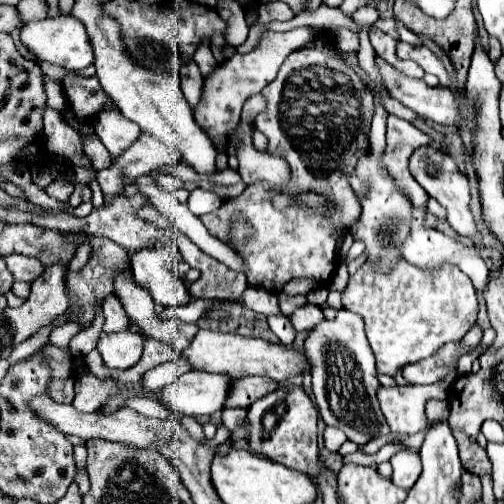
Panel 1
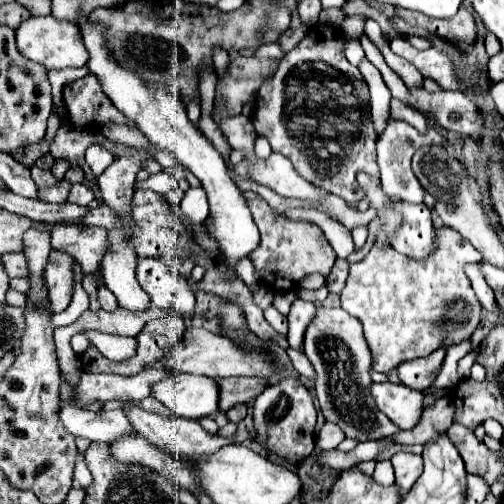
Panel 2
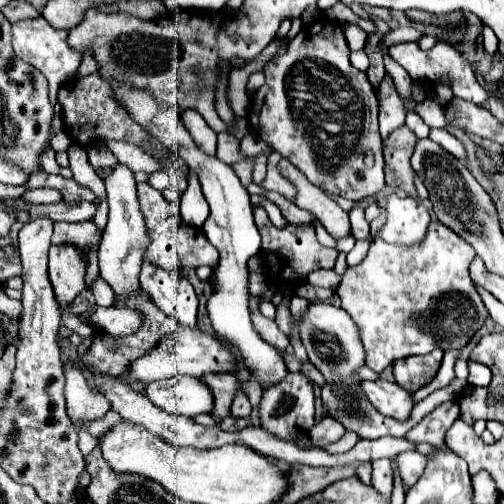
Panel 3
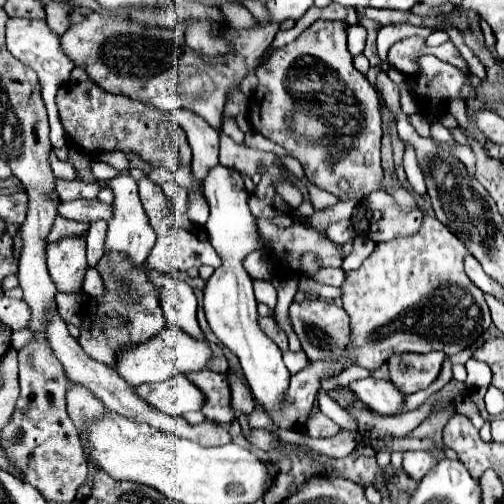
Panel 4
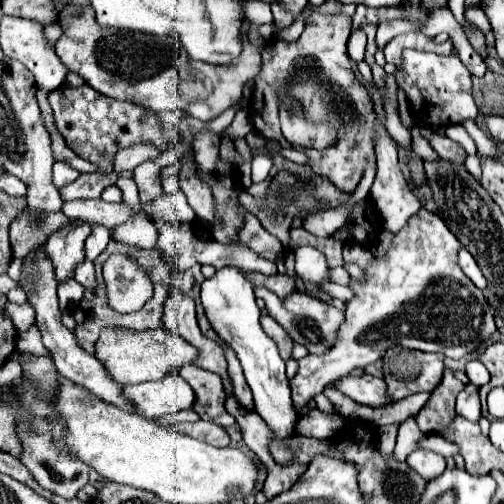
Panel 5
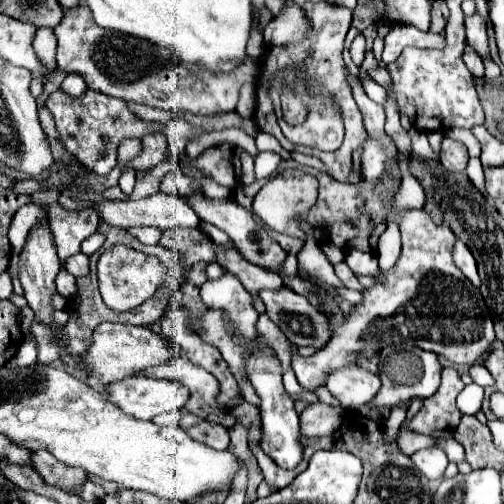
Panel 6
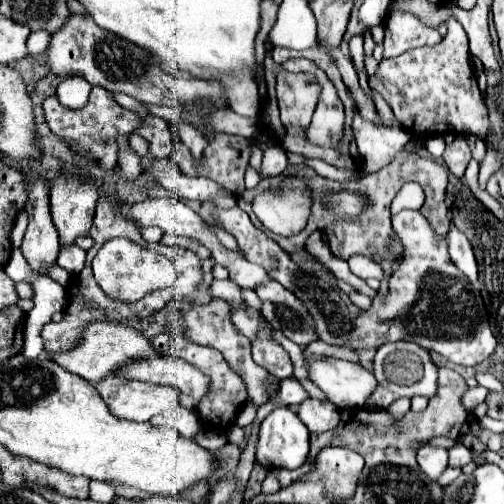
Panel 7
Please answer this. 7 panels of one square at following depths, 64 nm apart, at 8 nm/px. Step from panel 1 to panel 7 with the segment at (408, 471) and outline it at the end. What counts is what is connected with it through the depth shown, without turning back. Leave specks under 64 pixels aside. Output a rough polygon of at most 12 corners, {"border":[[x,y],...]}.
{"border":[[422,446],[418,464],[428,478],[438,476],[448,466],[448,450]]}

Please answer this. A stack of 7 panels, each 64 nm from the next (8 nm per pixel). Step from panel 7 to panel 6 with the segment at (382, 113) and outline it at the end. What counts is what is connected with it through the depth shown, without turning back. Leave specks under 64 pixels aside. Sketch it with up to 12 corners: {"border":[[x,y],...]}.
{"border":[[370,76],[364,80],[366,94],[384,106],[386,90]]}

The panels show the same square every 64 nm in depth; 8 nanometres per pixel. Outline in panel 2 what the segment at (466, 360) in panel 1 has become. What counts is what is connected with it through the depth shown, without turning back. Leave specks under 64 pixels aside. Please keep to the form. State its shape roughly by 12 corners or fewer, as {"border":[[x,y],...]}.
{"border":[[483,341],[475,350],[459,360],[457,370],[460,379],[470,376],[477,353],[485,346]]}

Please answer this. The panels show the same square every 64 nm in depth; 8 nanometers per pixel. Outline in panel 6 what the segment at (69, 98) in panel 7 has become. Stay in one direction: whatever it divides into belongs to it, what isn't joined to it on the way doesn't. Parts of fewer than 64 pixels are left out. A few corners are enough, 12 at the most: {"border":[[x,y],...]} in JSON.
{"border":[[68,74],[60,90],[80,98],[88,88],[82,76]]}

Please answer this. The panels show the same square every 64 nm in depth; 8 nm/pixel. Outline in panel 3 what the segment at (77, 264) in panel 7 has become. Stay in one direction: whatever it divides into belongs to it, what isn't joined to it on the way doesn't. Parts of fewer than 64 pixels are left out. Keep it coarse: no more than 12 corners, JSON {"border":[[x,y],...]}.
{"border":[[100,276],[92,282],[90,292],[98,306],[110,306],[114,292]]}

